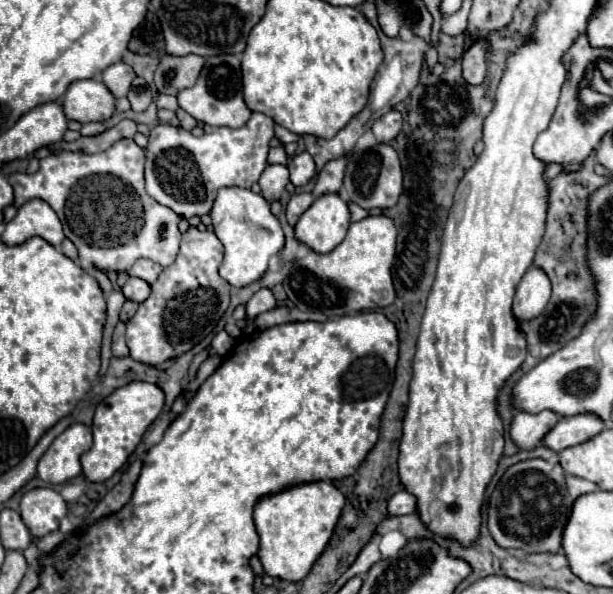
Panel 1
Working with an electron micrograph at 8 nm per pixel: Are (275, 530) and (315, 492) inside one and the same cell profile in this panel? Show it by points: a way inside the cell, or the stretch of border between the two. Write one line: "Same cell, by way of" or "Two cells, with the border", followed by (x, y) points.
Same cell, by way of (287, 511), (301, 492)

